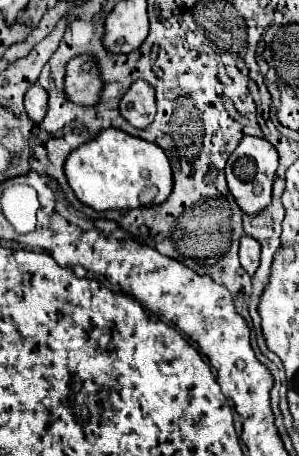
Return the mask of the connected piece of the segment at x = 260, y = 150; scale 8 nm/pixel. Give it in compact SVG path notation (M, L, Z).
M243 137L237 149L229 155L225 175L229 183L229 191L233 193L237 205L247 213L247 215L257 215L271 203L271 185L275 179L277 171L277 151L275 147L263 139L263 137Z

